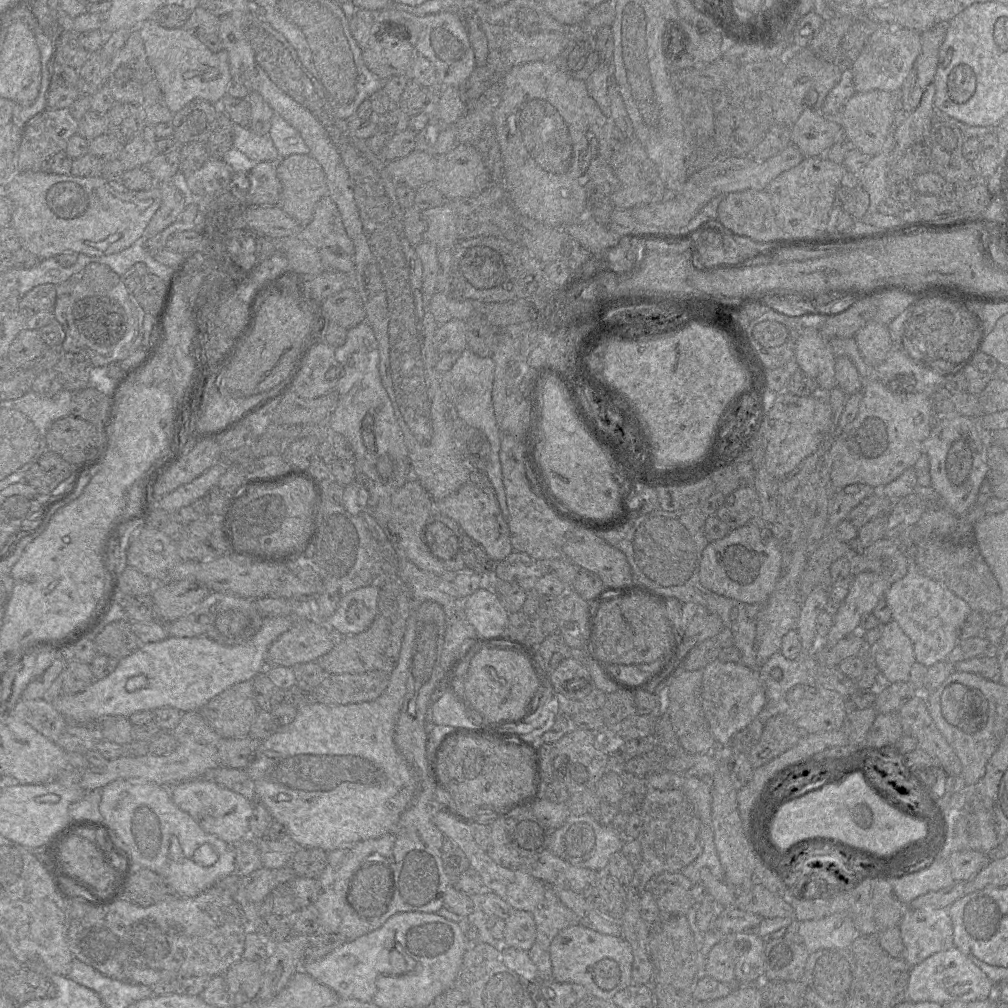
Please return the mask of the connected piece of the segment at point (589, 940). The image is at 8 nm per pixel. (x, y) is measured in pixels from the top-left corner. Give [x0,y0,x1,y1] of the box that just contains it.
[550,924,633,1000]

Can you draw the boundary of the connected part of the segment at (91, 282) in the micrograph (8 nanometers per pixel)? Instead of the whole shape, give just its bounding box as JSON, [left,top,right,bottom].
[57,263,130,302]

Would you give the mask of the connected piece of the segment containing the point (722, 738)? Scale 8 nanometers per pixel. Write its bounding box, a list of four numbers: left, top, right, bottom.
[701,659,766,746]

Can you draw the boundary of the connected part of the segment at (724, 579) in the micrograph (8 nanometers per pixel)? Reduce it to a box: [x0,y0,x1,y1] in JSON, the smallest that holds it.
[699,523,782,605]

